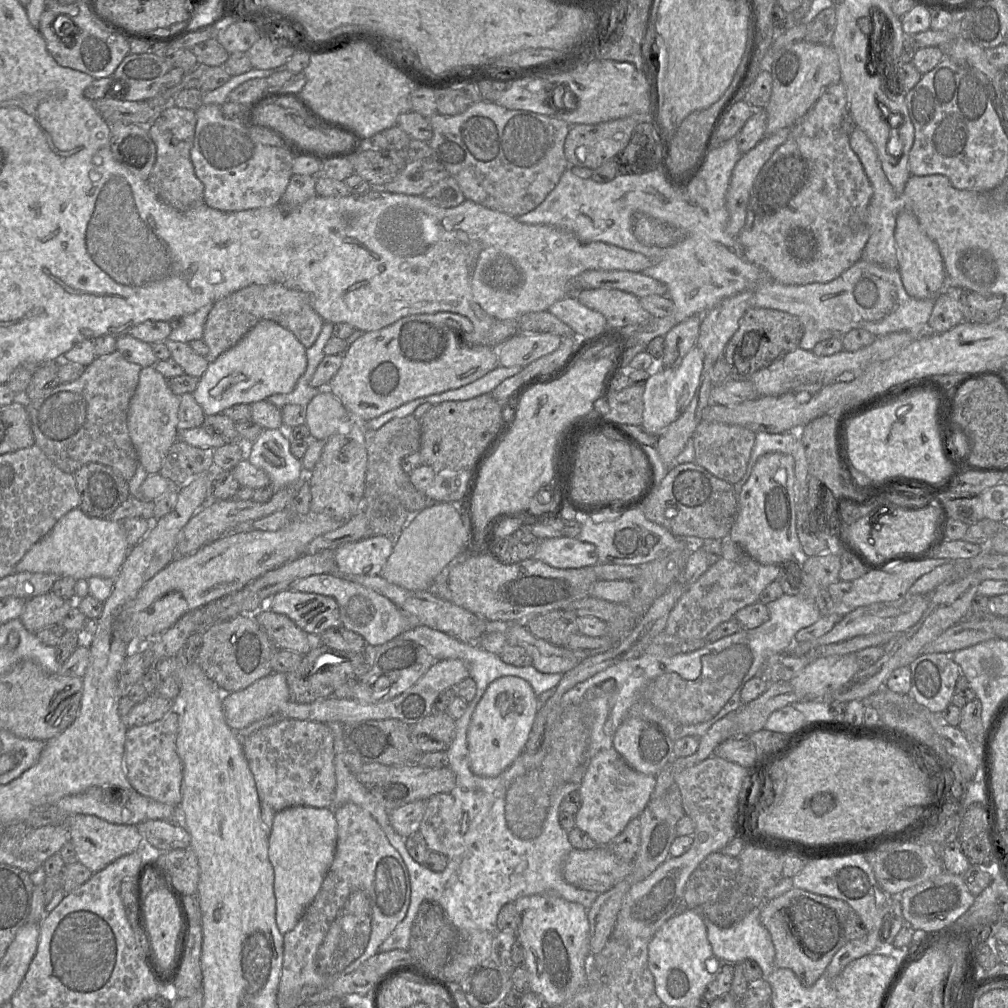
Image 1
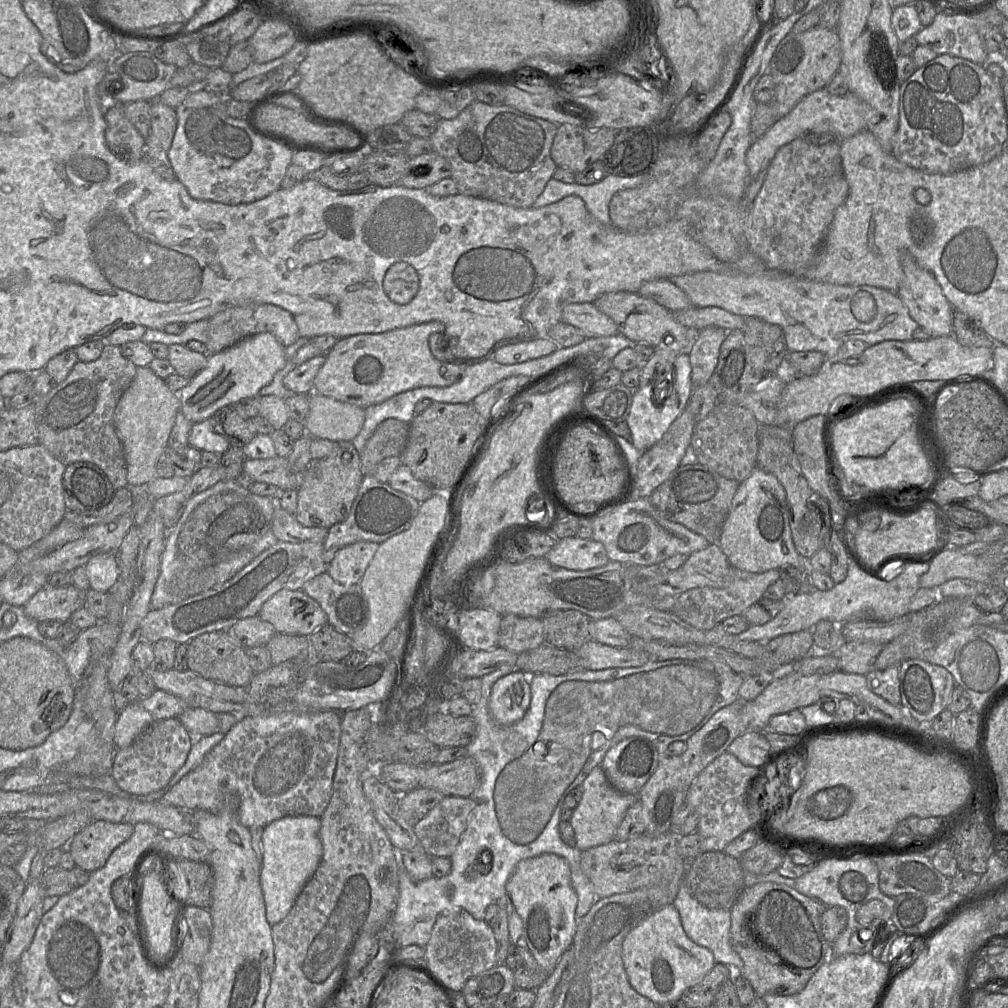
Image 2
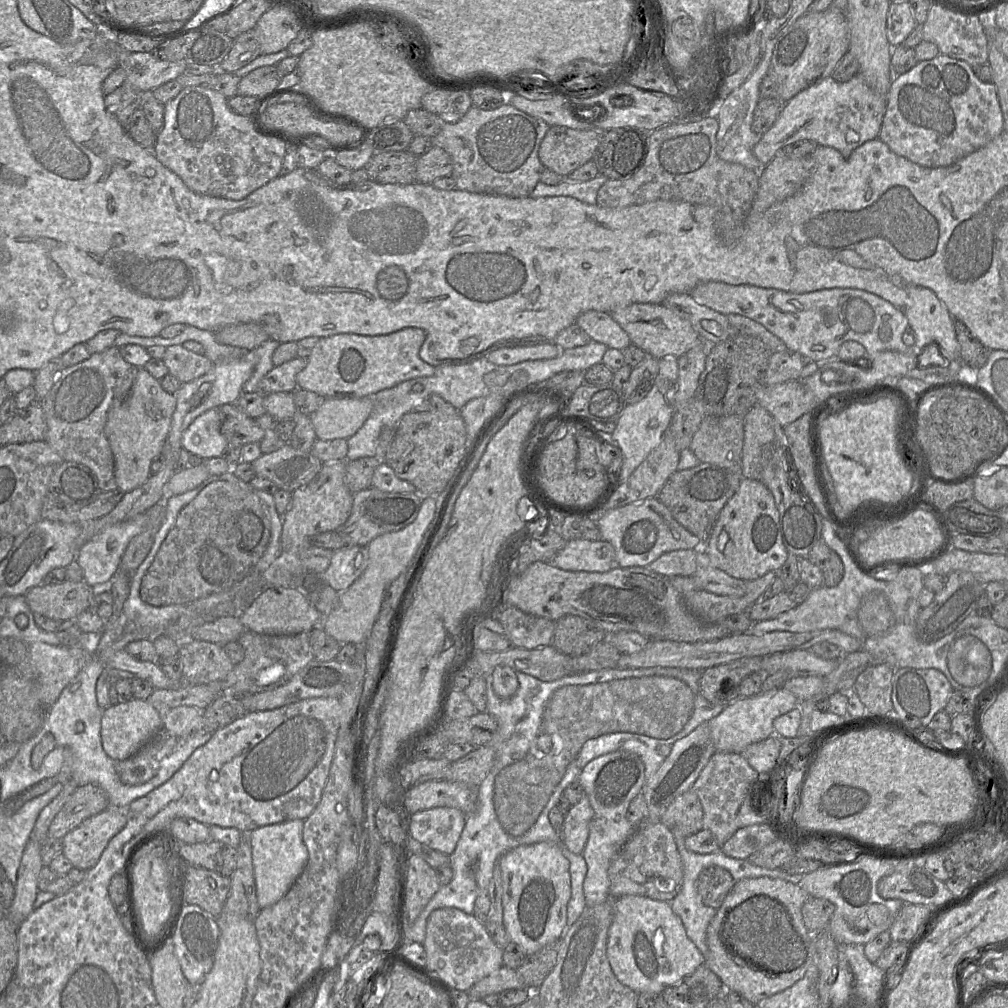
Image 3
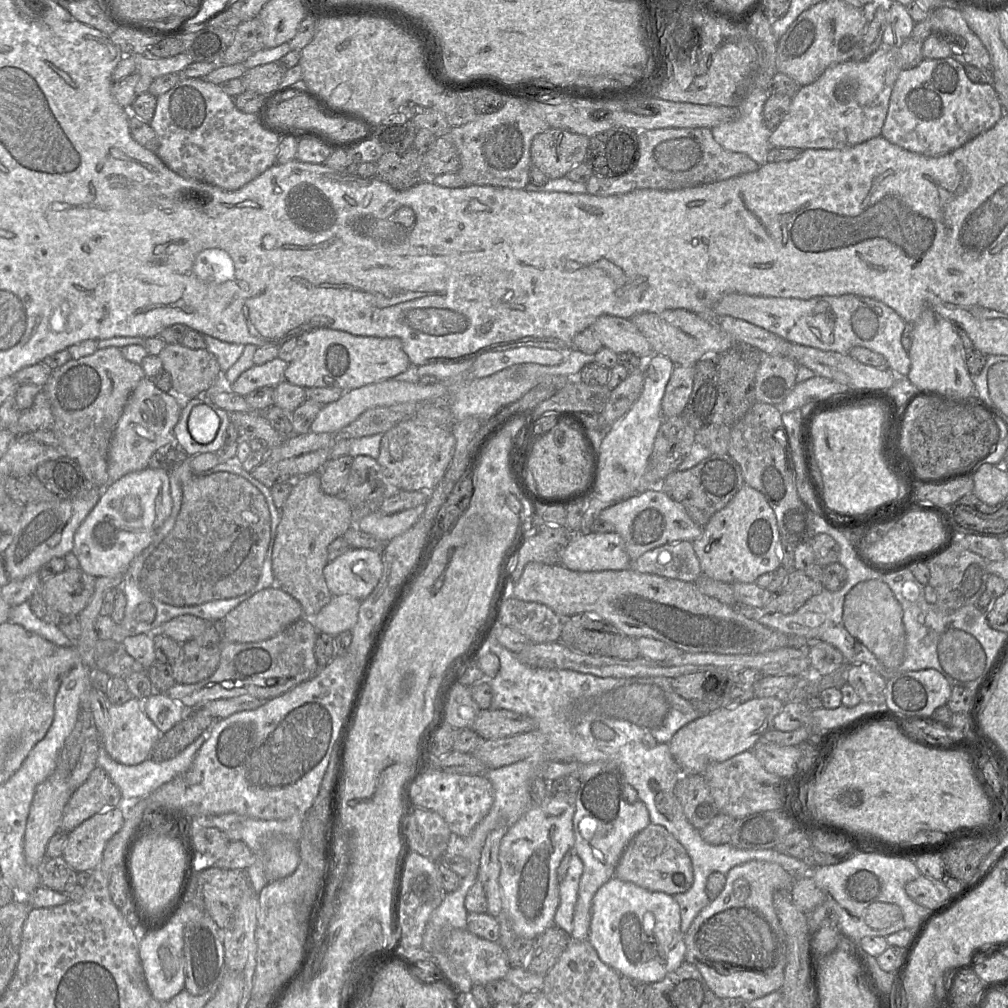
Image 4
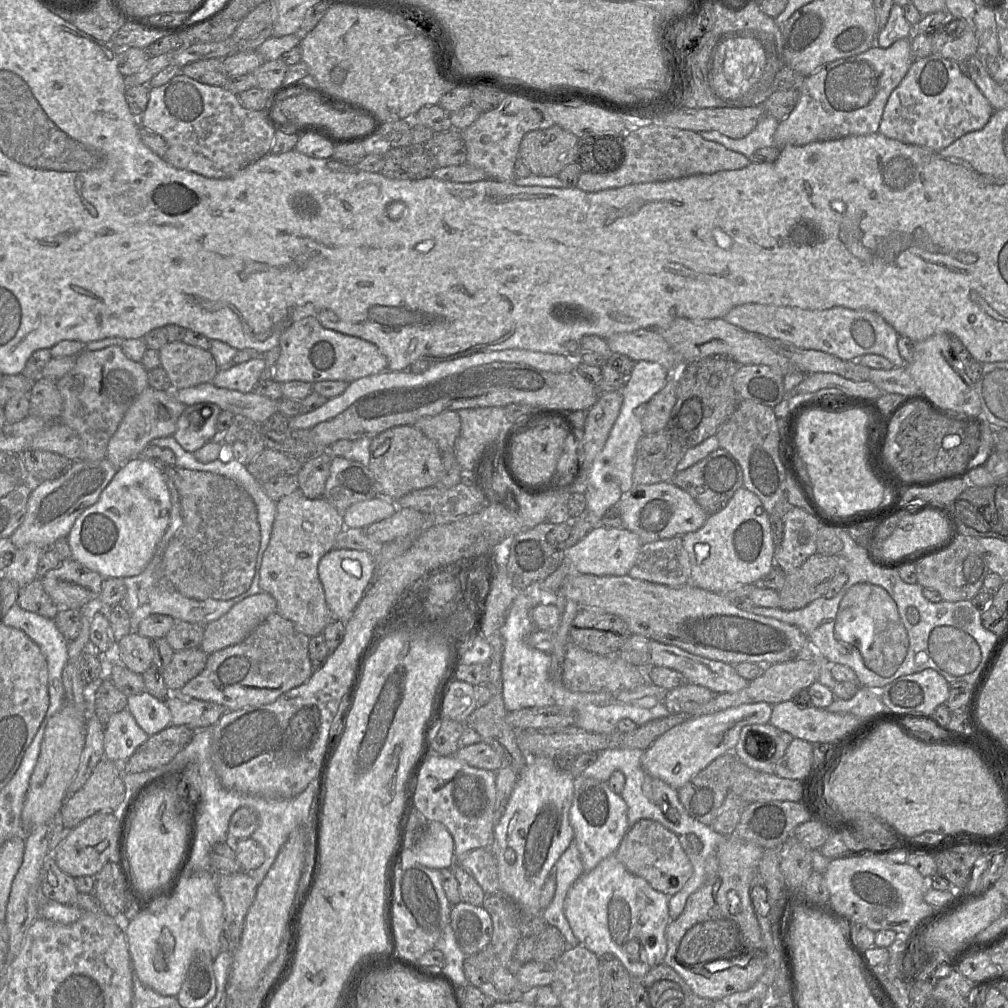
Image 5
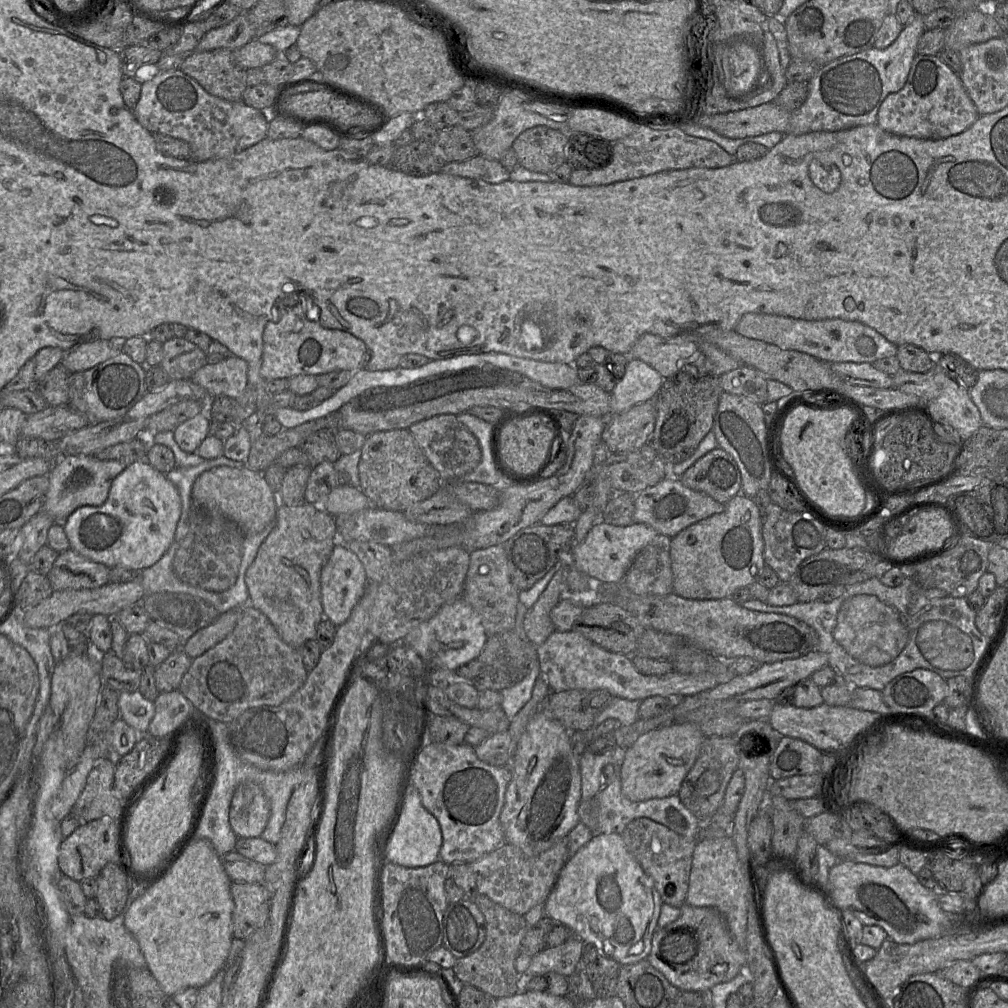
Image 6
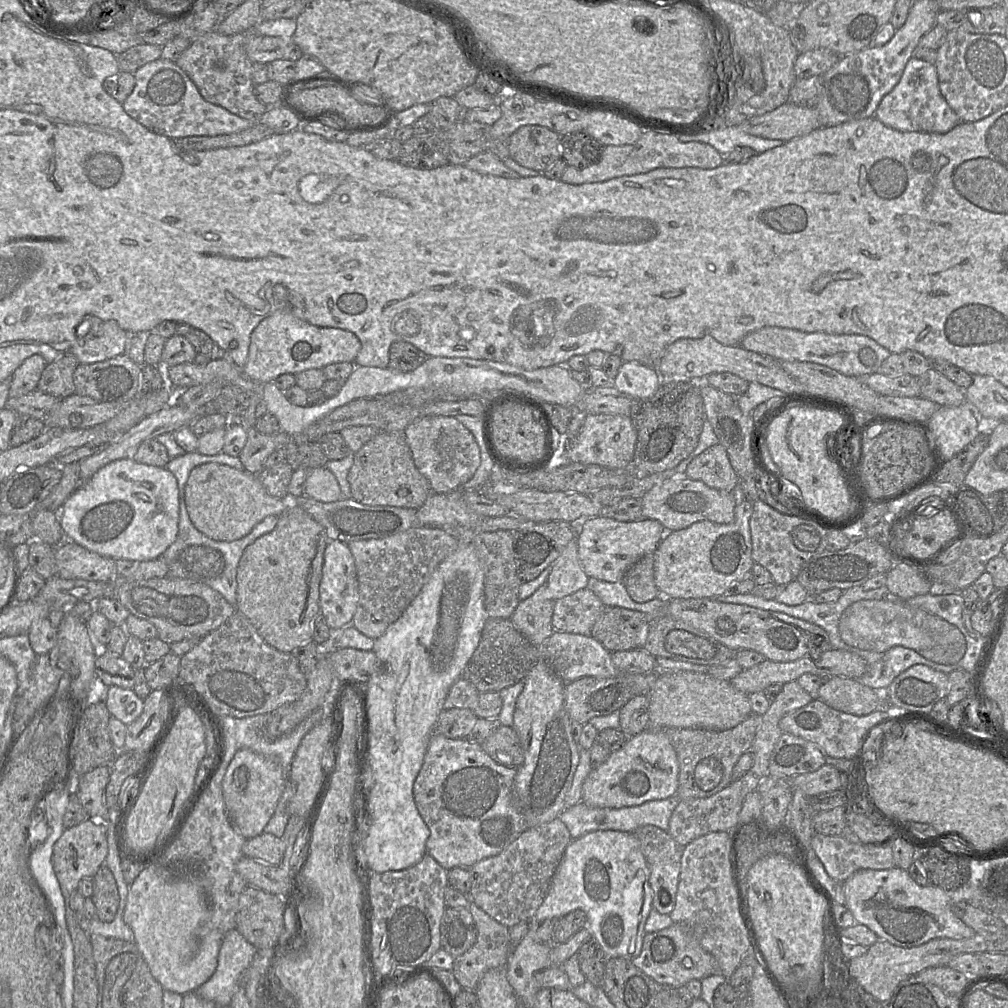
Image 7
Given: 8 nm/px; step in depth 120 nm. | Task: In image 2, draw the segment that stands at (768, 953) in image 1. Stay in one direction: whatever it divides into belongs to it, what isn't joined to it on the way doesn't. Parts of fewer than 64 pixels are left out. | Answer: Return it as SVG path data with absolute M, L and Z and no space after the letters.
M686 874L681 881L679 891L672 905L678 910L682 927L686 935L696 944L713 953L716 963L724 964L736 973L742 969L743 961L730 943L731 913L728 909L710 909L698 902L690 893L686 883Z

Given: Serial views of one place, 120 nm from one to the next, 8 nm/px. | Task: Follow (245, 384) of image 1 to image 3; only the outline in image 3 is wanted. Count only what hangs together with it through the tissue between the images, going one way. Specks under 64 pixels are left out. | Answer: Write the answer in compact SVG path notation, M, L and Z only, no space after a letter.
M255 350L246 351L237 358L214 364L212 369L205 375L181 385L175 394L176 408L172 415L170 430L165 439L165 450L173 449L179 453L181 437L188 426L207 410L219 408L226 404L234 404L243 392L244 384L253 374L256 364Z

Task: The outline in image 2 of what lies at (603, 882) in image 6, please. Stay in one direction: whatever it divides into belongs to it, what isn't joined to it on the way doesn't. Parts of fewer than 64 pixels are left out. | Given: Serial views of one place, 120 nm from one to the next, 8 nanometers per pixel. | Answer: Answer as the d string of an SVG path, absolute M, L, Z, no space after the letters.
M672 904L654 912L626 935L622 960L632 988L656 1005L679 1000L685 990L701 982L716 964L710 950L686 935L679 912Z

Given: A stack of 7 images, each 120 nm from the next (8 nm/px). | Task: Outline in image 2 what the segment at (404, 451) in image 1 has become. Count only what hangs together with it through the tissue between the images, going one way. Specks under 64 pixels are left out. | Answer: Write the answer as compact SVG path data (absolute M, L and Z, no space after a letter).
M396 418L385 419L378 425L361 453L364 476L370 475L383 459L401 455L408 440L409 428L410 423Z

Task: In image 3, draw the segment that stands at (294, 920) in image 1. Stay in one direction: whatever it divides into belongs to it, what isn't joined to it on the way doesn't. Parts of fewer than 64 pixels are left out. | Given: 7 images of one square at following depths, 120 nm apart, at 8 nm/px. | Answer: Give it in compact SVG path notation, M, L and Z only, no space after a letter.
M289 820L258 827L249 833L256 898L260 909L278 902L302 873L308 851L302 841L304 820Z

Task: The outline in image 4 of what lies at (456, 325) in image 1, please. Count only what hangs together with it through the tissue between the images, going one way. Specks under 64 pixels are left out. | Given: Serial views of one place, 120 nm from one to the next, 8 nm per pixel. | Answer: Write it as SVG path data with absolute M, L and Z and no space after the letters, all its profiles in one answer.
M316 328L297 337L295 357L285 370L285 380L303 388L338 387L349 391L393 379L410 366L398 337L358 336L341 330Z

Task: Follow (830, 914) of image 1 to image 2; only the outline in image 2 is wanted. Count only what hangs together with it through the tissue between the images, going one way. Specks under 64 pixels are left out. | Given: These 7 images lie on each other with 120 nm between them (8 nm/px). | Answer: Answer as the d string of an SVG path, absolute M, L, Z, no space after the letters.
M762 882L744 887L739 899L730 909L730 943L743 961L739 971L753 987L756 996L784 996L801 992L813 974L832 956L832 943L825 940L820 917L826 908L820 901L801 894L785 884Z

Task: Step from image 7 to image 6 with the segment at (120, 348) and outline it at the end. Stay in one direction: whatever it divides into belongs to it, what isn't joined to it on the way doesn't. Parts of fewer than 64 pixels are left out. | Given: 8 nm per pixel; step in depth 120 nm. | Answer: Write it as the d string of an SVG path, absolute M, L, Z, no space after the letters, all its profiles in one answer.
M101 339L83 341L65 352L60 364L69 373L85 371L108 360L120 351L120 342Z

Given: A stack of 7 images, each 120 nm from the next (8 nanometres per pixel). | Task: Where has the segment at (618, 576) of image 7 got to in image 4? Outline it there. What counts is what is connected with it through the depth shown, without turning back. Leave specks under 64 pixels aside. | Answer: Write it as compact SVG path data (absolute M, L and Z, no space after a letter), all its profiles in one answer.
M616 532L575 533L562 554L561 565L580 572L621 571L632 568L632 560Z

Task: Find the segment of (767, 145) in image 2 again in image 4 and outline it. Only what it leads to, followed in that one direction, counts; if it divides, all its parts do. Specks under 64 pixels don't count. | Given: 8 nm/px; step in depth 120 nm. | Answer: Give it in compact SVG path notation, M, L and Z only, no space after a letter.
M880 47L868 59L848 60L829 66L813 83L792 97L789 111L769 138L771 148L846 149L881 135L893 86L901 73L898 49Z

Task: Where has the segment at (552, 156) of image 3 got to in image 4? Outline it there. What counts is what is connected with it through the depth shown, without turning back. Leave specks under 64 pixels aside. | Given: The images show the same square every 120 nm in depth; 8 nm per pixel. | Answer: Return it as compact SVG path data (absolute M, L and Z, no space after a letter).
M550 127L534 137L530 149L531 165L539 168L549 179L564 177L572 168L585 161L589 140L585 135Z

